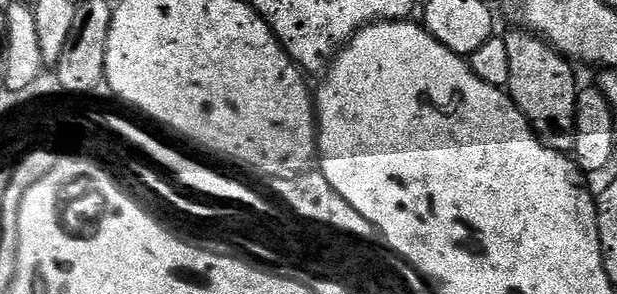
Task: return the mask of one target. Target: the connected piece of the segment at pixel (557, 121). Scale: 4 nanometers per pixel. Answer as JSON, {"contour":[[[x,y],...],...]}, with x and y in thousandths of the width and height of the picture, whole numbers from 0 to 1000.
{"contour":[[[835,95],[828,119],[818,129],[825,163],[825,272],[820,310],[835,347],[835,364],[854,398],[861,446],[890,503],[924,527],[932,503],[932,252],[925,241],[927,214],[914,197],[898,156],[888,150],[878,126],[869,122],[846,95]]]}

